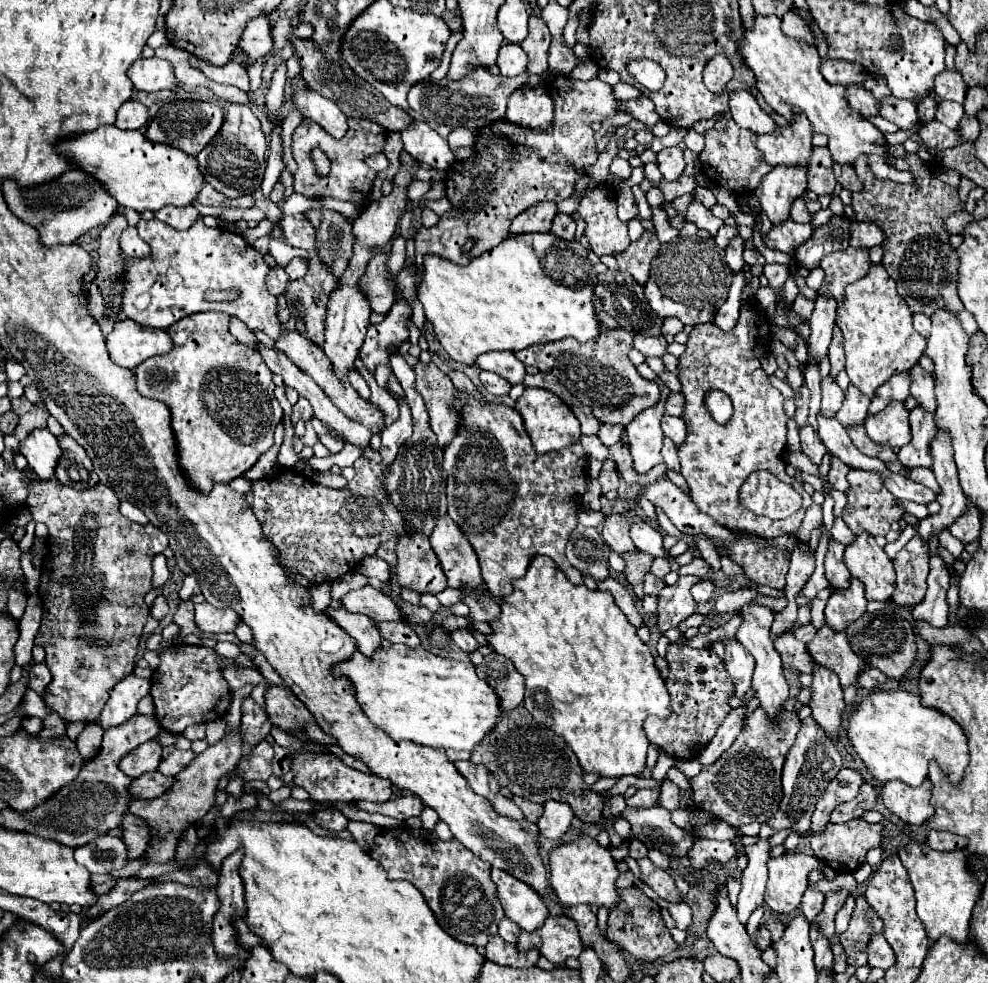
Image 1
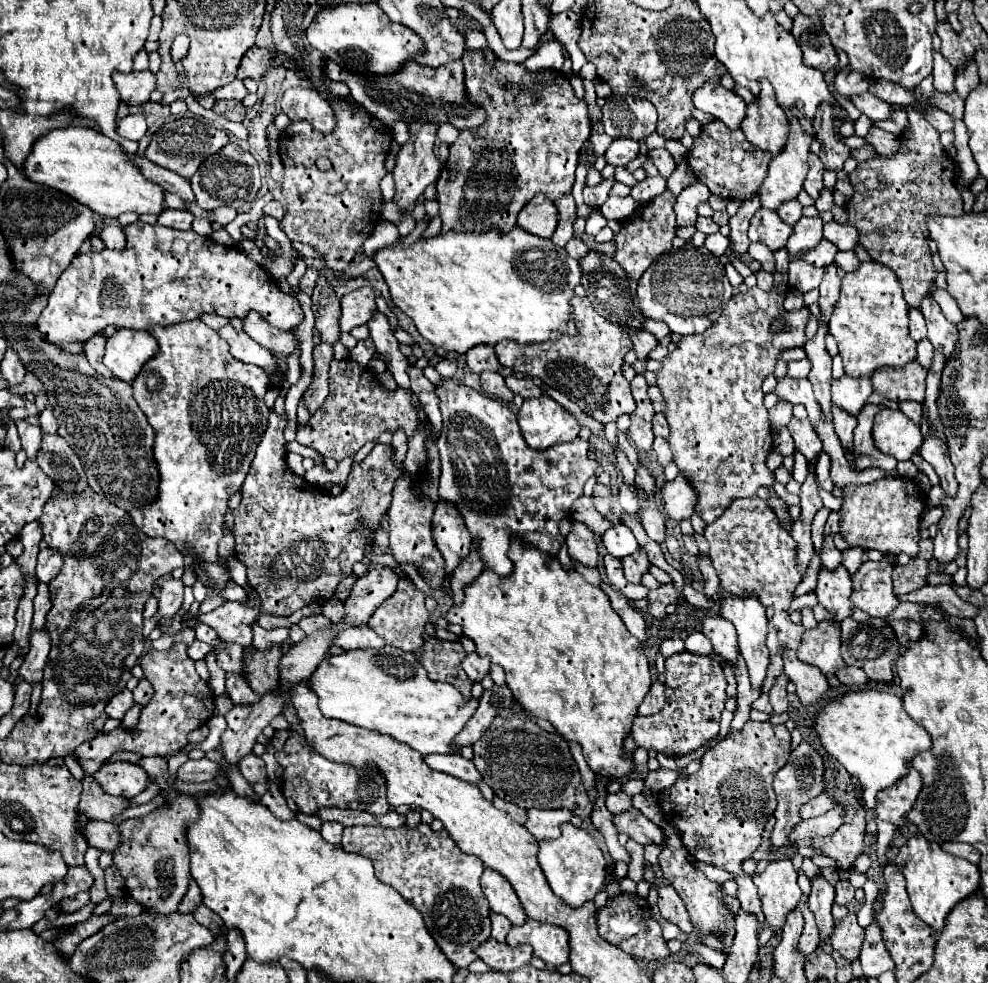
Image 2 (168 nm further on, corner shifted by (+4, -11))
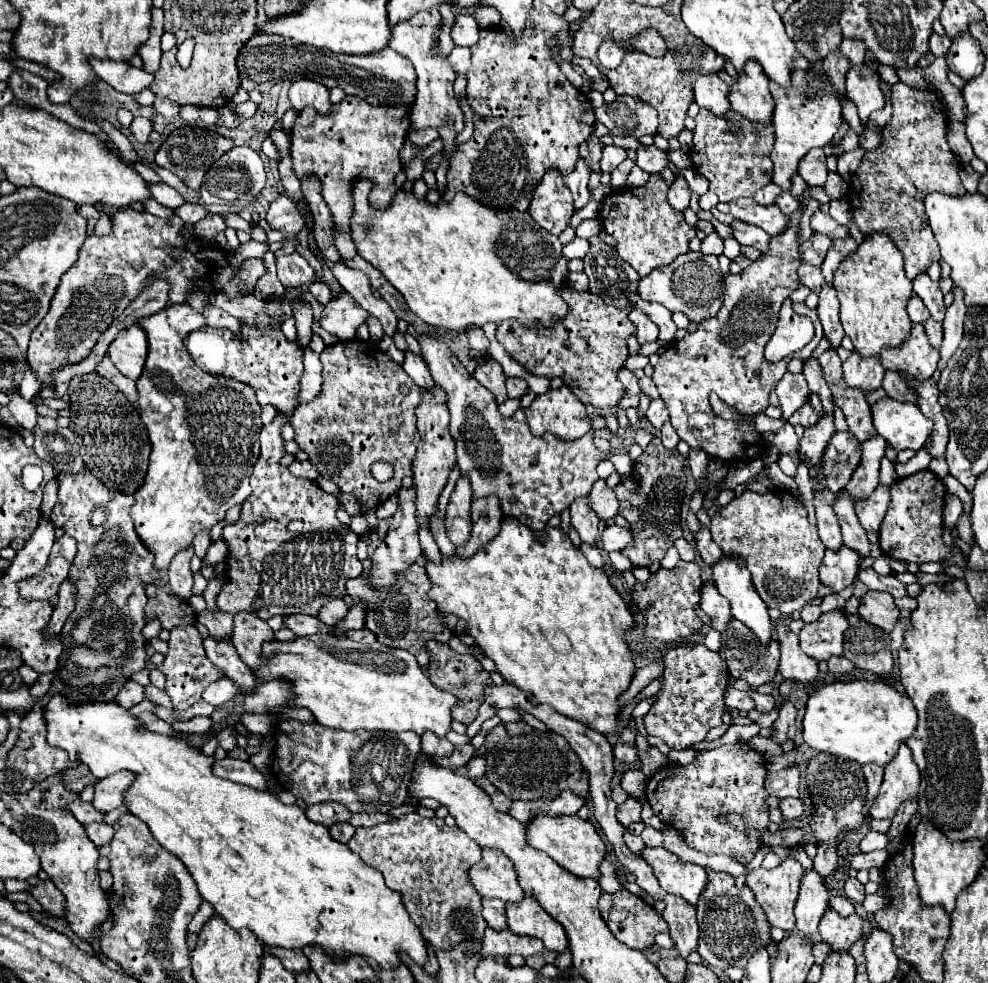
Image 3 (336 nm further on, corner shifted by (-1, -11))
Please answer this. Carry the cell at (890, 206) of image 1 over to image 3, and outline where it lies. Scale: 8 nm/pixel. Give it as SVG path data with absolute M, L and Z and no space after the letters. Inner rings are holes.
M900 81L892 87L892 105L894 105L894 113L888 125L882 129L882 143L878 149L864 153L860 167L852 175L848 199L852 205L852 217L858 223L860 231L864 235L870 235L874 231L886 233L904 255L908 279L914 279L918 273L924 273L932 261L940 259L938 243L924 215L924 197L934 191L952 193L952 189L954 189L954 195L964 195L966 189L962 187L962 181L958 175L958 159L950 151L948 141L946 141L948 117L946 117L946 109L940 97L930 89L918 89L918 87L906 85Z

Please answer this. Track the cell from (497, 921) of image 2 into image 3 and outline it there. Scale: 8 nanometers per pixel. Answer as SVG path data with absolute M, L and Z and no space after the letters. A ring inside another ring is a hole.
M482 897L482 917L492 929L506 929L506 913L504 913L504 901L498 899L486 899Z

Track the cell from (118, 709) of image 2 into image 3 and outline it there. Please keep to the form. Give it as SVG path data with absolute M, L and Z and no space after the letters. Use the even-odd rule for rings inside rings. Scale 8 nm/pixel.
M132 679L126 681L126 685L120 689L120 693L116 695L116 701L124 707L124 709L132 709L134 705L138 705L144 699L144 687L134 683Z

